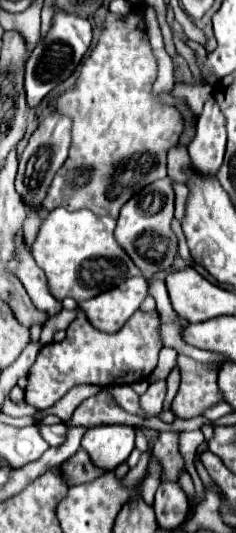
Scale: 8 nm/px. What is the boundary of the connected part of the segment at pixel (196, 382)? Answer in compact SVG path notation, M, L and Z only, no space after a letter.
M178 356L182 382L180 390L172 402L172 412L178 418L200 416L202 410L220 402L220 390L216 384L218 368L208 364L198 364L188 356Z

